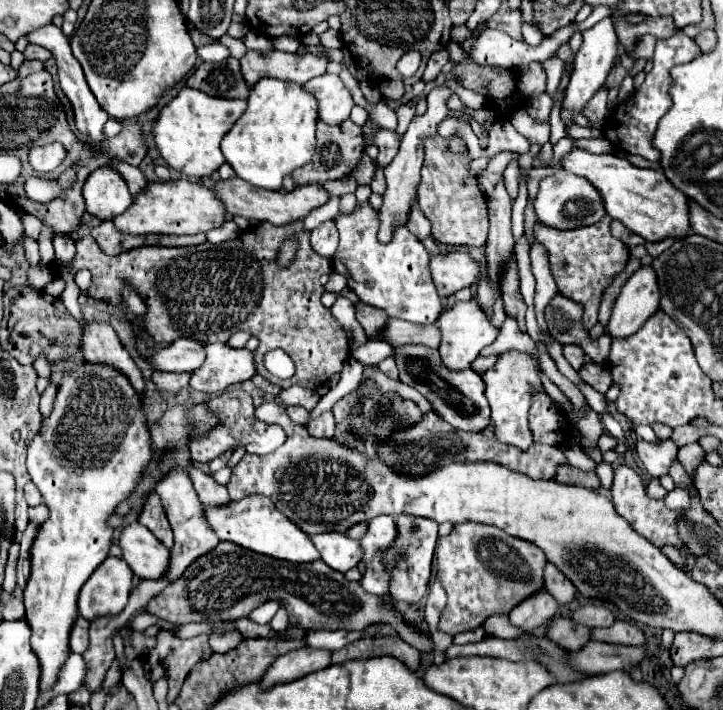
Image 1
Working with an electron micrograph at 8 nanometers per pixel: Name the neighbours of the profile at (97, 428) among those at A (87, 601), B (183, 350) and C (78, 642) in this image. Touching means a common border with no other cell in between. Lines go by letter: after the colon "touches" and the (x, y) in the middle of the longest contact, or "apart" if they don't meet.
A: touches (85, 582)
B: apart
C: touches (70, 633)

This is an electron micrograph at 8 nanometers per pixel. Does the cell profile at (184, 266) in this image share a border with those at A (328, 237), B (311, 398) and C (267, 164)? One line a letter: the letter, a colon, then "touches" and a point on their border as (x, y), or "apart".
A: touches (315, 250)
B: touches (300, 386)
C: apart

